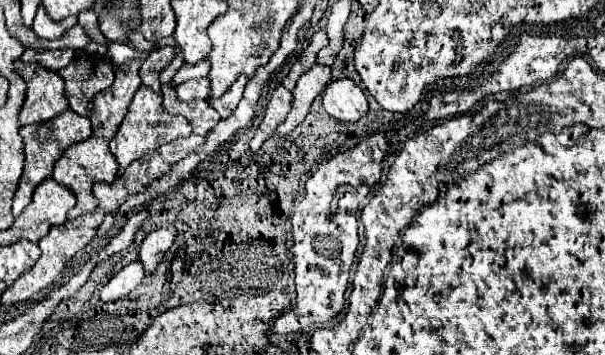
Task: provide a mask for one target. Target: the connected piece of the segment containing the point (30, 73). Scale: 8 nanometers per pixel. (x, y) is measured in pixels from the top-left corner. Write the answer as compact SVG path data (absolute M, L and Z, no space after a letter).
M16 60L16 70L20 70L28 84L26 100L20 112L22 126L46 122L70 108L64 96L64 80L58 72L52 72L34 62L24 64L22 60Z

